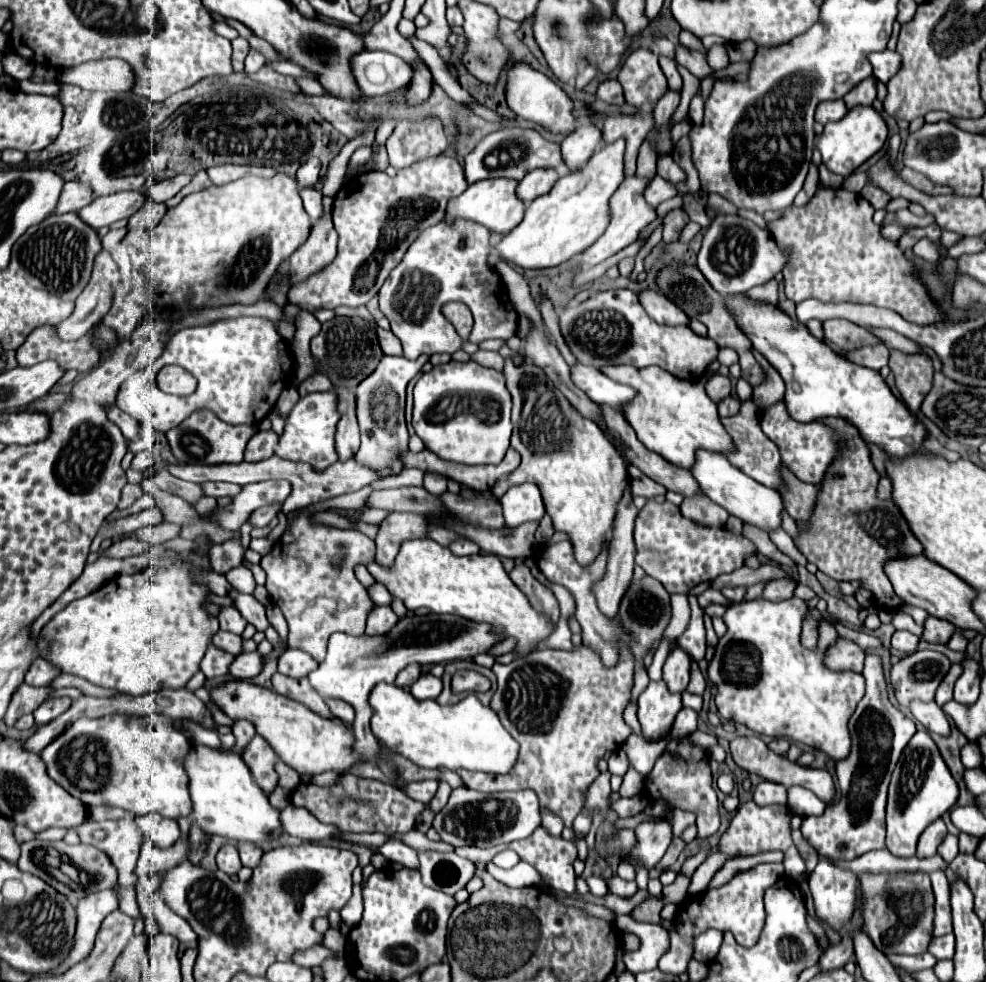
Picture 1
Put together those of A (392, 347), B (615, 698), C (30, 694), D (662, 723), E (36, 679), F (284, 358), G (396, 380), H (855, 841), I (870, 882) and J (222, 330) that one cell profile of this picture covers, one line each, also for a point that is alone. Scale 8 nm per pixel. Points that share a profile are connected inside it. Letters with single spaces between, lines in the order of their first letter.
A
B
C
D
E
F J
G
H
I

